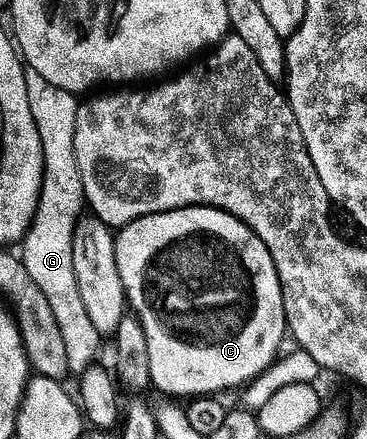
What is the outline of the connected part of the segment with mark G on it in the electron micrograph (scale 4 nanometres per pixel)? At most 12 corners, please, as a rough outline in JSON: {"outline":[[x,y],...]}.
{"outline":[[26,67],[43,186],[19,256],[55,314],[69,371],[103,337],[79,294],[75,234],[87,208],[81,104]]}

